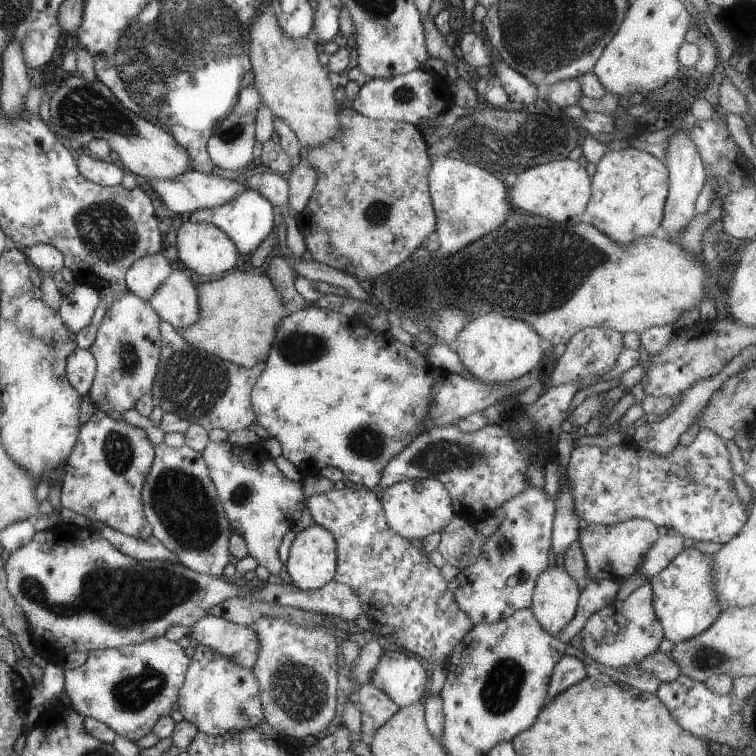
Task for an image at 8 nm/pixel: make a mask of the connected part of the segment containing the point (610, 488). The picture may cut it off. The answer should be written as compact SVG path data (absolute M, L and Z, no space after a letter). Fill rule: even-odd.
M700 428L695 438L687 445L682 445L677 443L673 448L663 456L657 456L648 450L642 449L637 446L635 442L629 439L625 439L619 445L613 445L607 450L601 450L599 447L583 445L576 447L570 452L569 462L567 462L566 468L564 470L566 473L566 483L570 488L570 495L573 499L573 510L574 513L585 520L586 524L595 525L614 525L624 520L629 520L632 518L647 519L653 522L653 524L658 526L665 526L666 528L673 528L675 532L678 532L683 538L691 538L694 542L696 541L707 541L707 542L717 542L717 544L725 544L733 535L742 527L742 524L746 521L748 516L748 508L750 505L742 504L737 497L735 489L733 489L733 483L731 476L733 476L733 471L731 471L731 463L729 463L729 452L725 447L725 440L720 436L717 436L716 432L709 430L708 428ZM680 468L686 468L688 472L683 478L676 475L676 470Z

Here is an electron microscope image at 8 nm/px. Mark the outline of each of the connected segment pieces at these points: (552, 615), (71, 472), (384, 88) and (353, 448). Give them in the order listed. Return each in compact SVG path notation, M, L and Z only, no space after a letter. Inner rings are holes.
M547 565L536 578L529 607L538 625L555 637L573 618L578 596L579 586L565 567Z
M93 413L85 424L80 426L70 453L64 462L60 503L81 514L89 521L101 521L113 530L127 536L145 538L151 535L151 525L145 520L141 502L141 489L145 475L149 472L154 457L154 446L149 442L146 432L125 421L117 421L104 413Z
M421 66L391 78L369 78L368 82L360 86L357 96L351 102L351 108L370 119L389 119L415 127L421 119L435 120L449 108L452 100L451 88L445 77Z
M307 306L297 312L290 313L277 323L271 348L264 363L265 366L261 374L252 386L250 401L257 424L268 432L269 437L273 436L279 442L283 458L289 460L303 477L317 474L323 467L333 467L343 473L345 480L368 491L377 490L381 471L386 462L399 454L415 438L415 435L420 433L420 423L425 418L430 405L432 386L437 378L444 373L443 370L429 364L424 356L415 351L412 345L406 346L393 339L388 331L373 335L365 324L358 320L358 316L348 317L317 306Z

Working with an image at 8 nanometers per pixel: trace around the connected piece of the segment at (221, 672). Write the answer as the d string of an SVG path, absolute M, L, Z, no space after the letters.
M198 644L185 671L175 709L182 714L183 720L211 736L242 731L263 723L258 692L258 680L250 668L240 667L213 647Z

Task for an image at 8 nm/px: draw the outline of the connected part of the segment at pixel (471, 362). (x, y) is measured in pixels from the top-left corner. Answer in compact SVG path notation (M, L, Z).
M489 312L463 325L454 338L452 349L472 378L493 384L513 381L529 372L542 359L543 345L545 342L530 324Z

